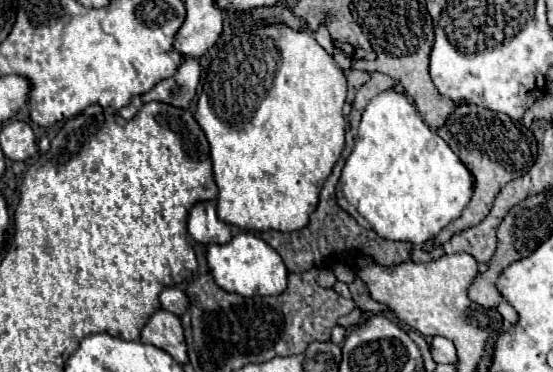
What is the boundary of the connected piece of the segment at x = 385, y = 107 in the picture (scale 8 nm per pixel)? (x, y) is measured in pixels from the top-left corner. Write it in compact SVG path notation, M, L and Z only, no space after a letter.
M384 91L368 103L362 113L354 149L346 159L340 181L336 185L340 207L346 209L356 221L366 223L368 229L376 231L384 239L422 245L434 239L452 219L458 219L462 215L472 197L472 191L472 173L456 157L448 143L424 123L414 103L410 103L404 93Z

